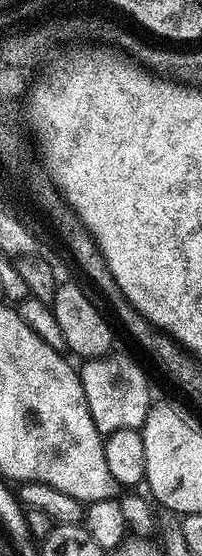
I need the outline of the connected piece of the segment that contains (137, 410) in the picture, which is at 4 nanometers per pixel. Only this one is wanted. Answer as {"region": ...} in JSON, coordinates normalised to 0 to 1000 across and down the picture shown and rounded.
{"region":[[[530,637],[431,646],[411,662],[396,662],[406,680],[406,700],[436,737],[455,745],[455,759],[485,768],[490,779],[540,781],[614,770],[698,772],[723,746],[743,743],[752,714],[743,714],[743,683],[723,669],[644,640],[564,640]]]}

